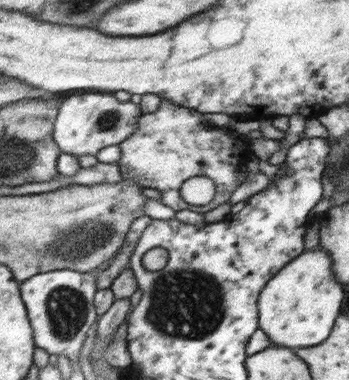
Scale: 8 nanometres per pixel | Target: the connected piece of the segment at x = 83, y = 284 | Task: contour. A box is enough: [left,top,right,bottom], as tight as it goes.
[22,265,107,362]

